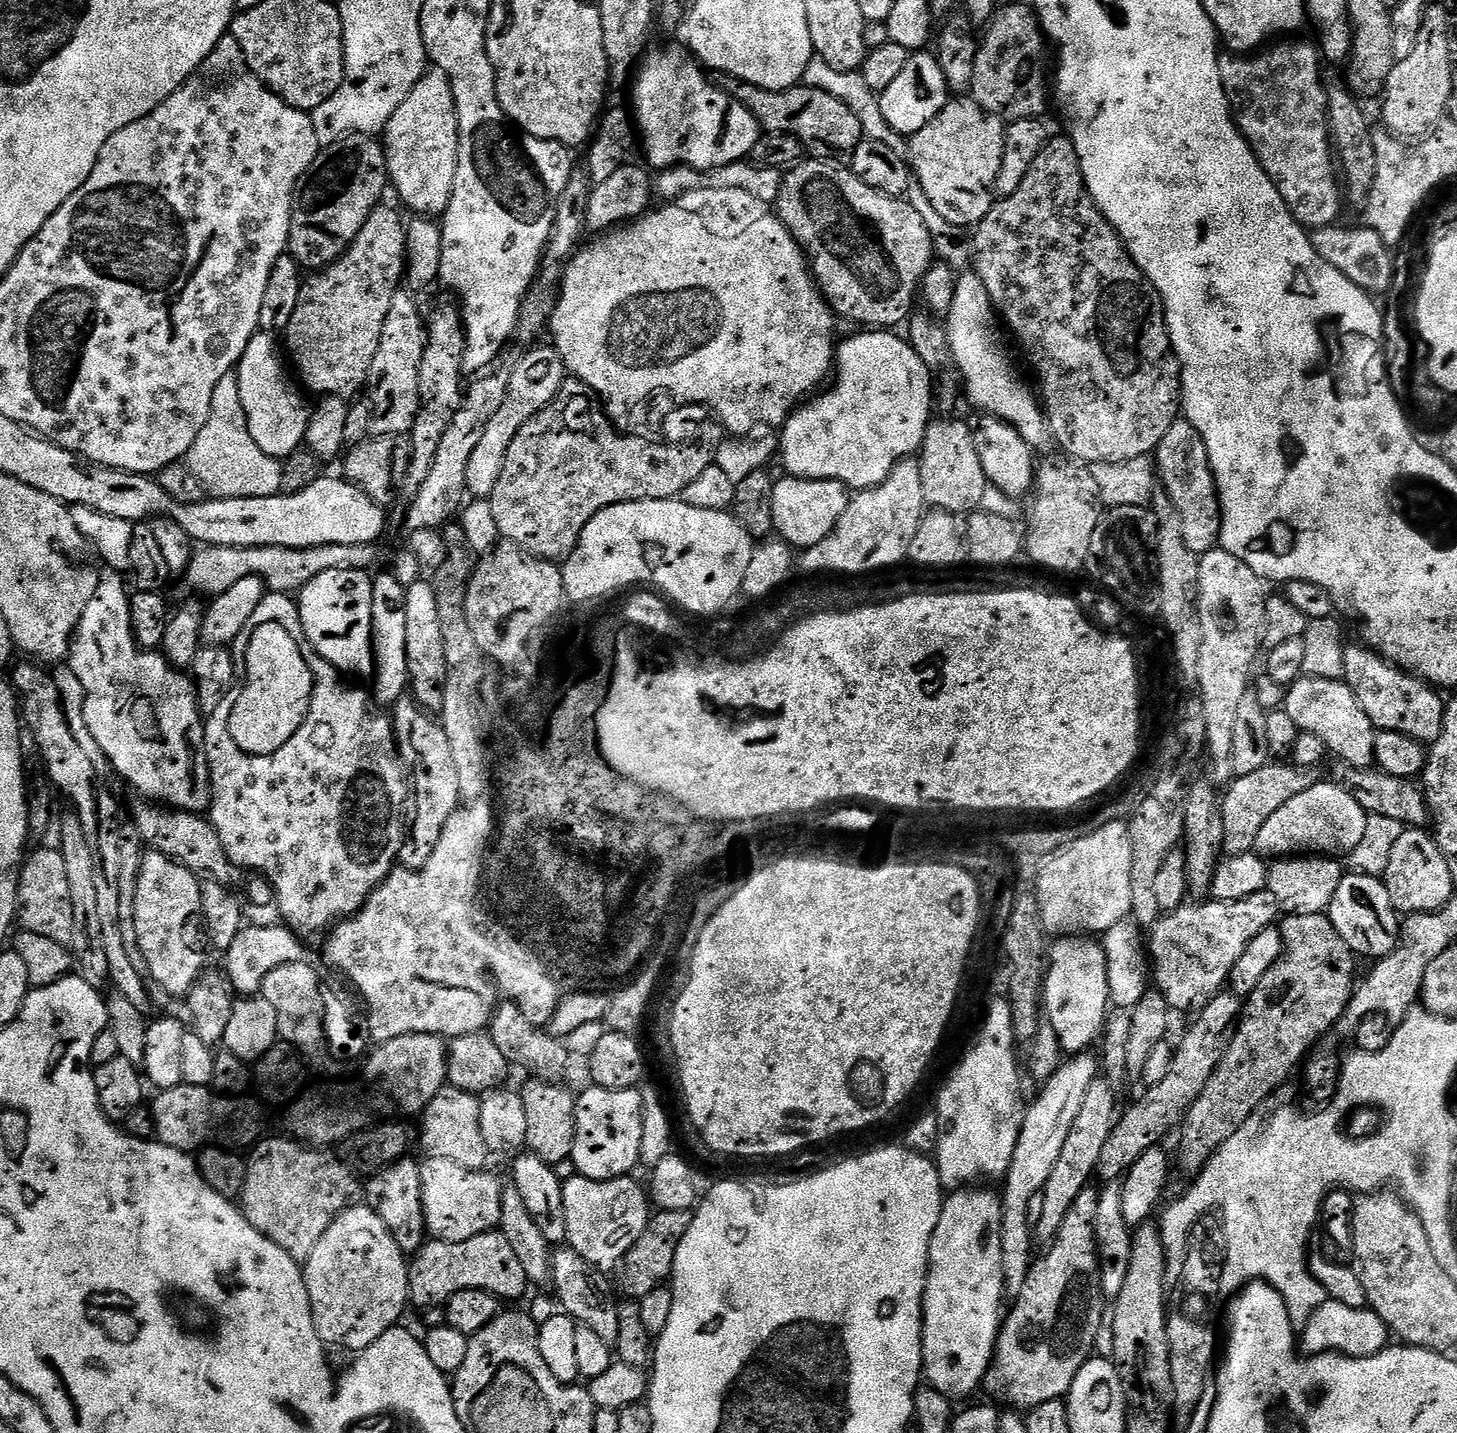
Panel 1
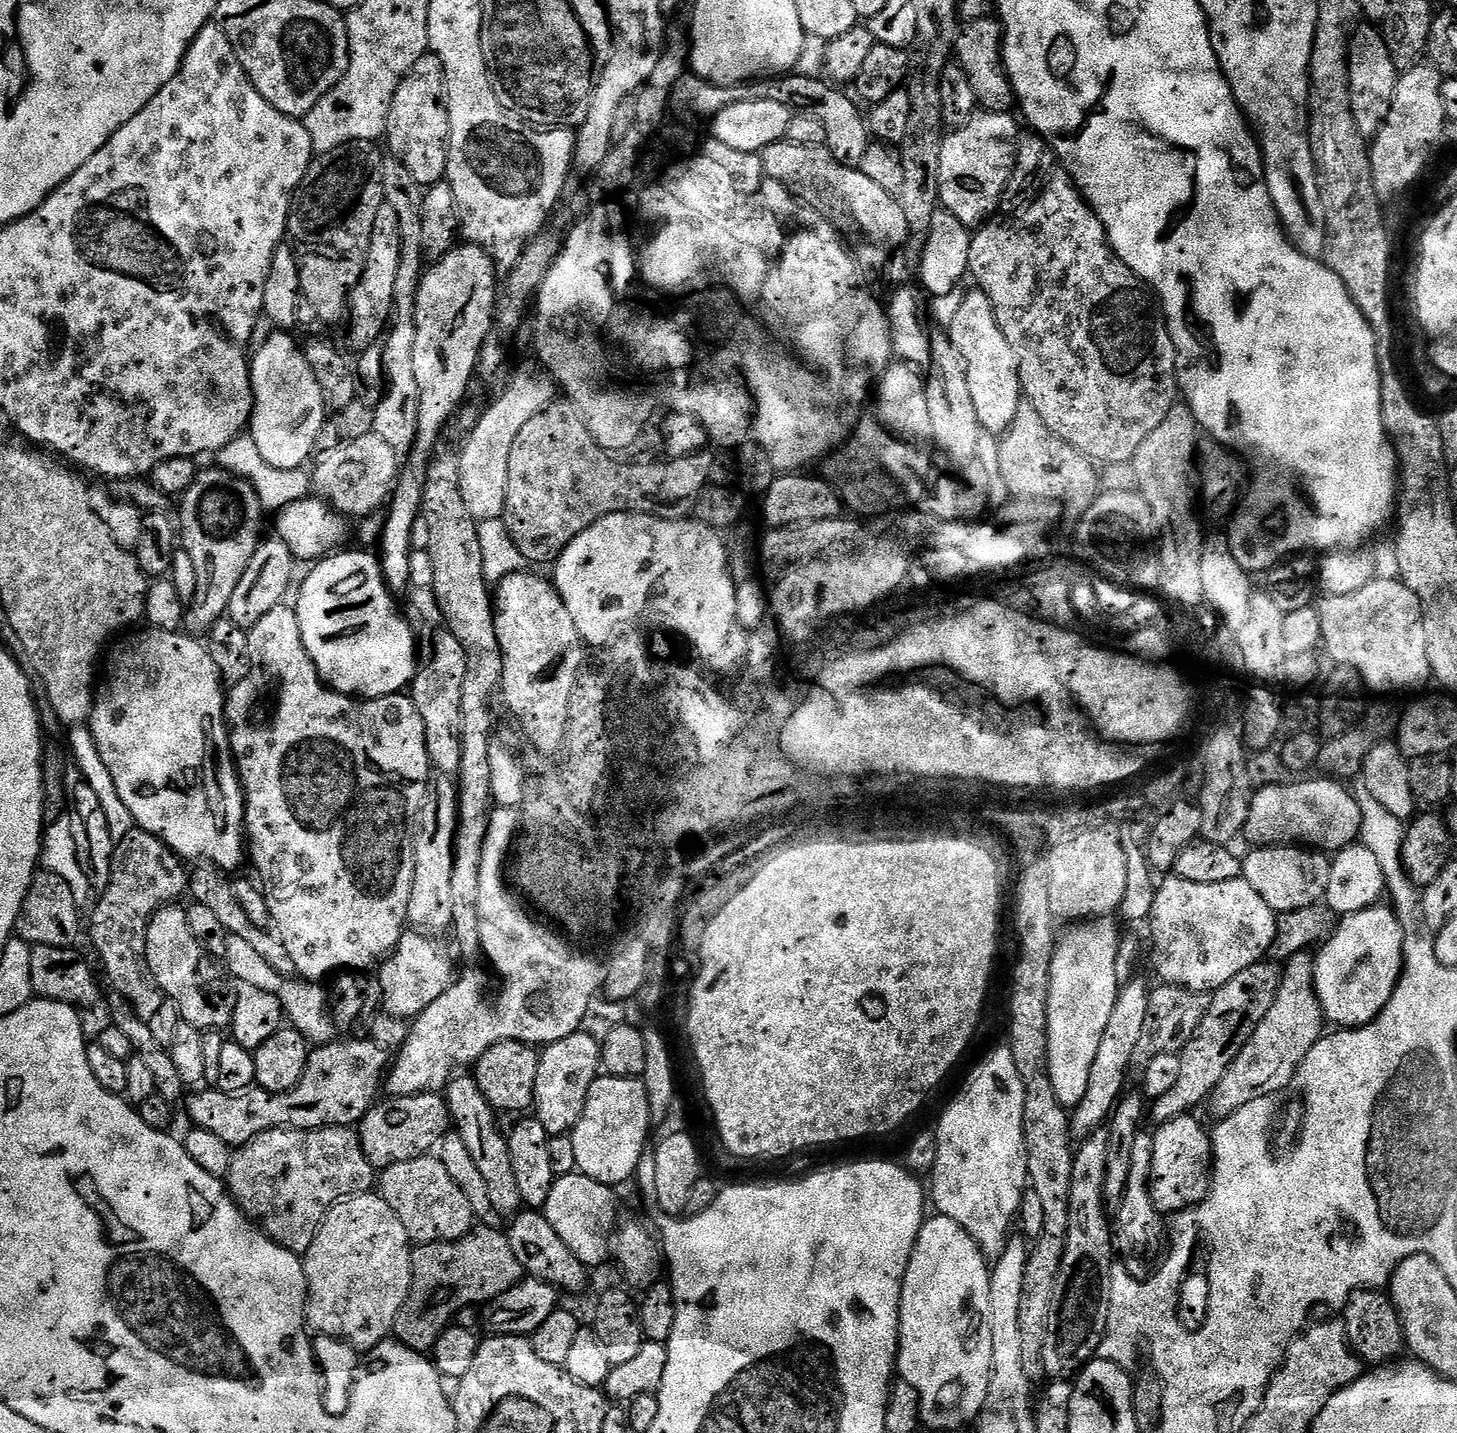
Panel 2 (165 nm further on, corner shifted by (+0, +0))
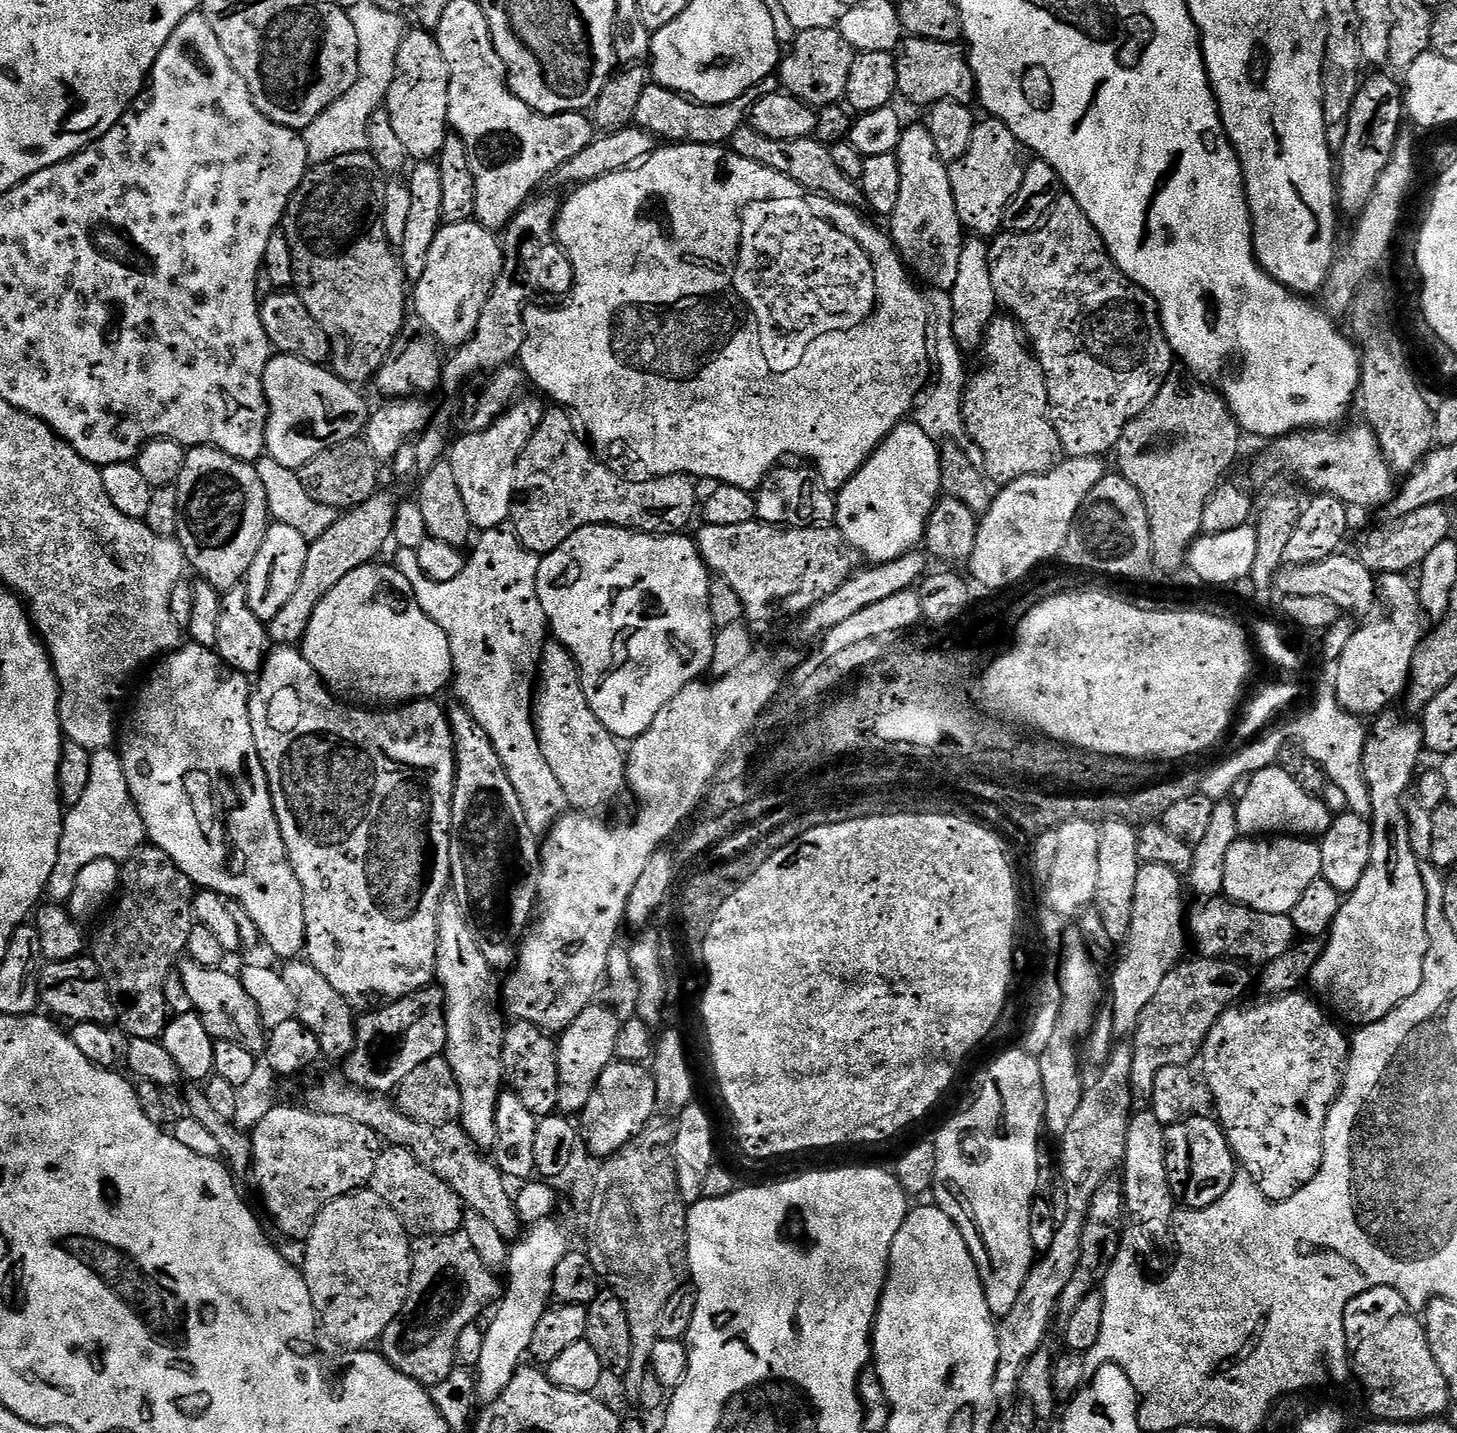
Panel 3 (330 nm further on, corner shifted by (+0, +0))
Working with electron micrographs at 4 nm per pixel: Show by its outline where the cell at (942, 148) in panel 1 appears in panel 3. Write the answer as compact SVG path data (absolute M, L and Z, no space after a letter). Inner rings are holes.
M984 118L977 123L970 138L970 146L962 158L950 168L950 186L958 218L969 233L981 238L992 238L1003 229L1006 206L1014 198L1022 182L1021 149L1014 134L1001 120Z

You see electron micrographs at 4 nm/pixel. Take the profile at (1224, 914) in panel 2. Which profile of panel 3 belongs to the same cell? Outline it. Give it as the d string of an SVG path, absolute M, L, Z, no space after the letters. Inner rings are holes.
M1208 898L1201 908L1187 913L1186 932L1204 958L1231 958L1249 965L1263 966L1279 958L1295 944L1298 933L1291 915L1262 914L1227 898ZM1249 960L1249 961L1248 961ZM1252 963L1252 964L1251 964Z

